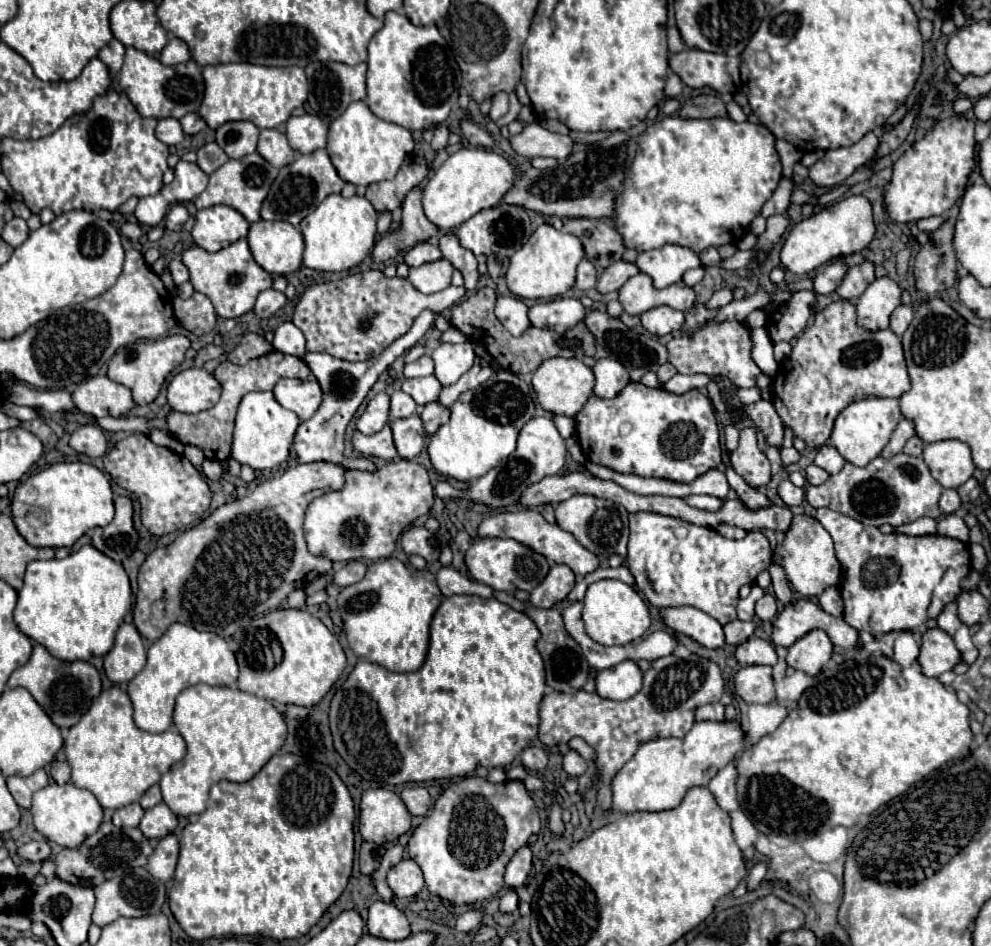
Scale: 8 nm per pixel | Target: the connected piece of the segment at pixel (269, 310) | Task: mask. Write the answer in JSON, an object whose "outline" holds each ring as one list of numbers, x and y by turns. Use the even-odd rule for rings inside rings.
{"outline":[[266,289,258,295,256,305,254,305,254,313,258,319,270,319,284,303,286,303,284,293,274,291,274,289]]}

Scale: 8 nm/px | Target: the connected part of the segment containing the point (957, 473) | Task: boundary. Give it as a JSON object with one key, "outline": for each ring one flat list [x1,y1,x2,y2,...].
{"outline":[[938,441,924,447,924,461,934,479,946,487,956,489,966,483,974,473,970,447,962,441]]}

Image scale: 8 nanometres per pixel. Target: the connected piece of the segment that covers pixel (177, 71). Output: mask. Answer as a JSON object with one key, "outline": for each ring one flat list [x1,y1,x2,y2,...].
{"outline":[[134,47,126,49,126,59,120,69,118,83,134,103,138,113,142,117,154,117,154,119,164,119,164,117,182,119,186,113,198,111,204,97,202,67,198,63,188,61,176,67,164,67,156,57,150,57]]}

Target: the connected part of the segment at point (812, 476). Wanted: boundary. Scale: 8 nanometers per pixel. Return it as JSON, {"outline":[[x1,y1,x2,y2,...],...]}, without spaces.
{"outline":[[810,465,810,467,806,469,806,479,808,479,810,485,822,485,828,477,830,477,828,471,824,471,824,469,816,467,816,465]]}

